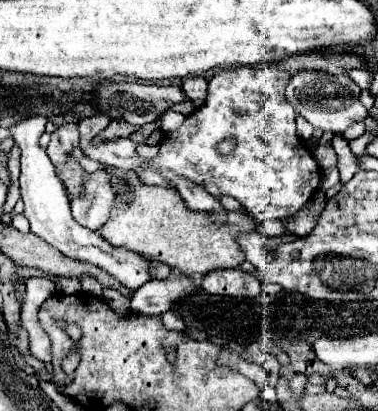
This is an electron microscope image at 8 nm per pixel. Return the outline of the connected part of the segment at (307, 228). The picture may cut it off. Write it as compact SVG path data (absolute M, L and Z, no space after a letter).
M320 193L320 197L314 197L314 201L310 201L298 215L286 219L286 233L292 233L296 237L306 237L316 225L316 219L324 209L324 203L326 203L324 195Z

